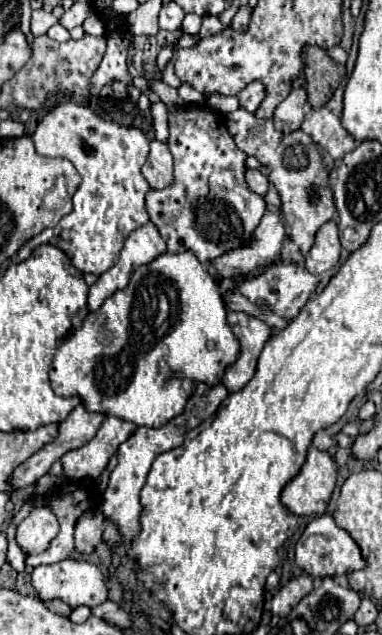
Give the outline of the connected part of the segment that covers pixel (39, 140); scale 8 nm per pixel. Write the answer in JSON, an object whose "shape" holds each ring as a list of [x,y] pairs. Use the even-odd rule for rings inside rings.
{"shape":[[[61,101],[41,117],[31,139],[39,155],[69,159],[81,175],[81,185],[73,195],[73,211],[53,229],[43,229],[39,235],[31,237],[19,249],[17,257],[25,261],[33,249],[49,243],[65,251],[81,273],[105,273],[117,263],[125,239],[135,229],[149,223],[145,195],[151,187],[141,175],[141,167],[149,155],[147,135],[139,127],[105,121],[81,103]]]}

